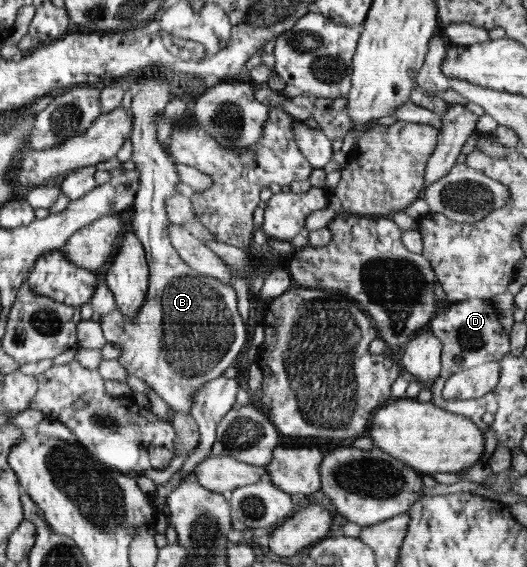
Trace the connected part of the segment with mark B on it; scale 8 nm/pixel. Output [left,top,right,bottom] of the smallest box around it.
[100,73,247,413]

